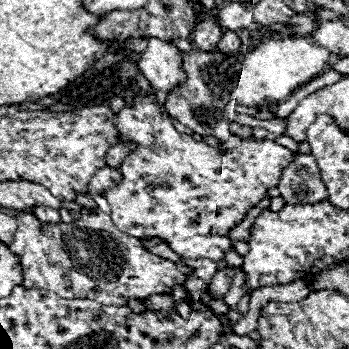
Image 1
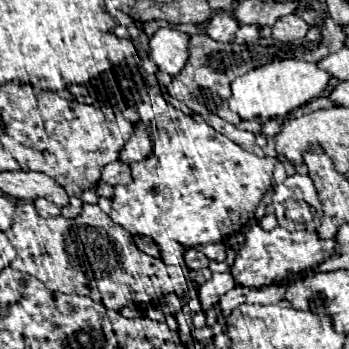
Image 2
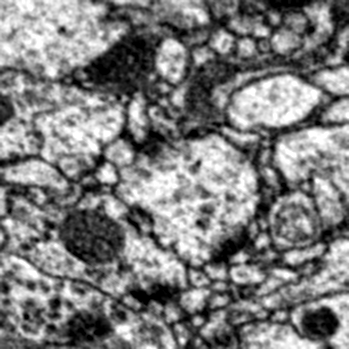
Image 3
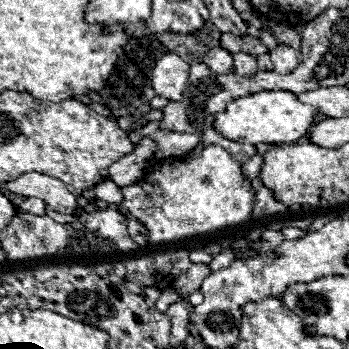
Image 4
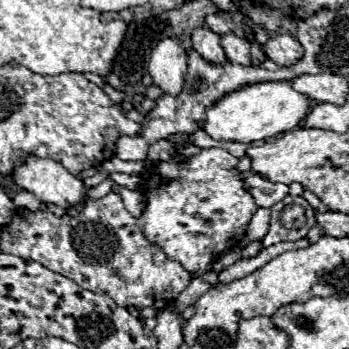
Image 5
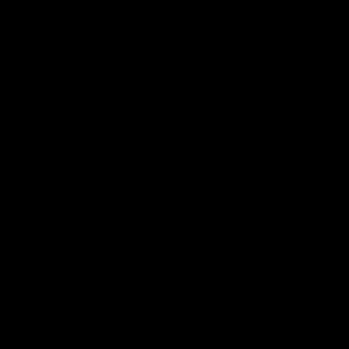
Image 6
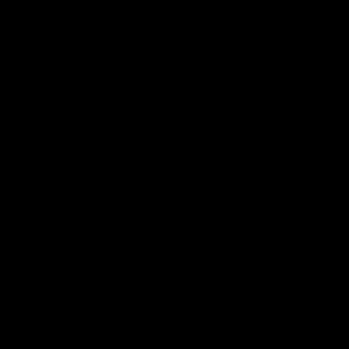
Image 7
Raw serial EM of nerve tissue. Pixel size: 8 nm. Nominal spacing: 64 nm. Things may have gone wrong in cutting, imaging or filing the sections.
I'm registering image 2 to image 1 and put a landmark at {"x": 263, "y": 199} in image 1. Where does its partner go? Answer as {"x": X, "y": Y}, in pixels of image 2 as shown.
{"x": 259, "y": 211}

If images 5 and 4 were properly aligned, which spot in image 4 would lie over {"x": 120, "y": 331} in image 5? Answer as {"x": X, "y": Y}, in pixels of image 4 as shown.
{"x": 122, "y": 314}

